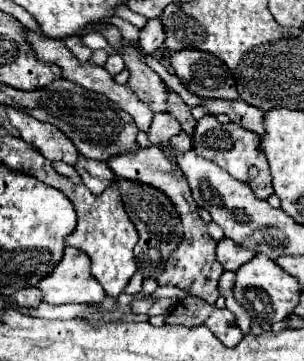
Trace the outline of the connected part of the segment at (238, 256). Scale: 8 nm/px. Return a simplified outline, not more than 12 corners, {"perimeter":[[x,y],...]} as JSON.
{"perimeter":[[230,239],[218,241],[216,259],[226,271],[236,271],[254,253]]}

